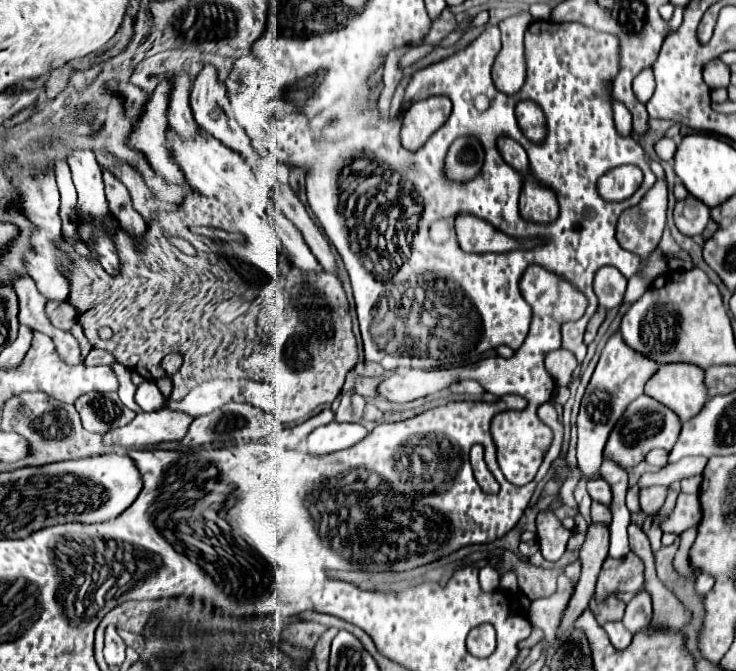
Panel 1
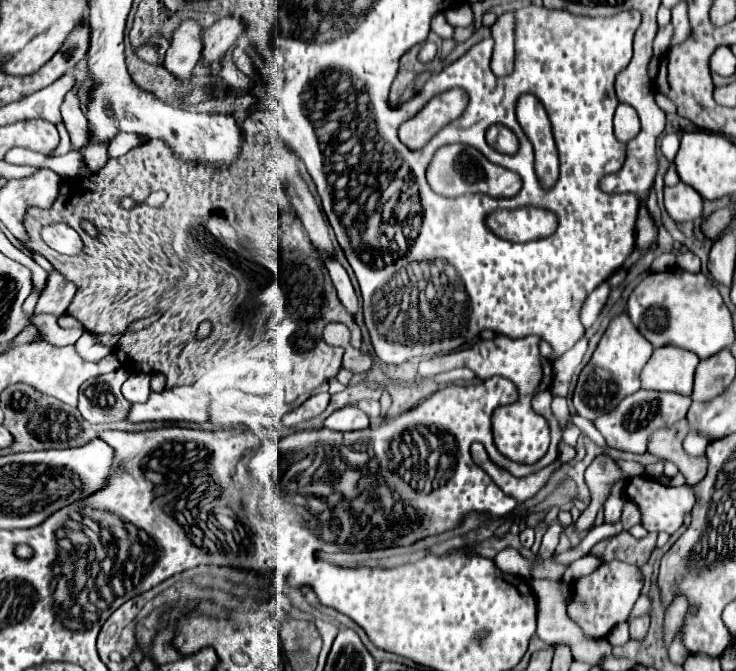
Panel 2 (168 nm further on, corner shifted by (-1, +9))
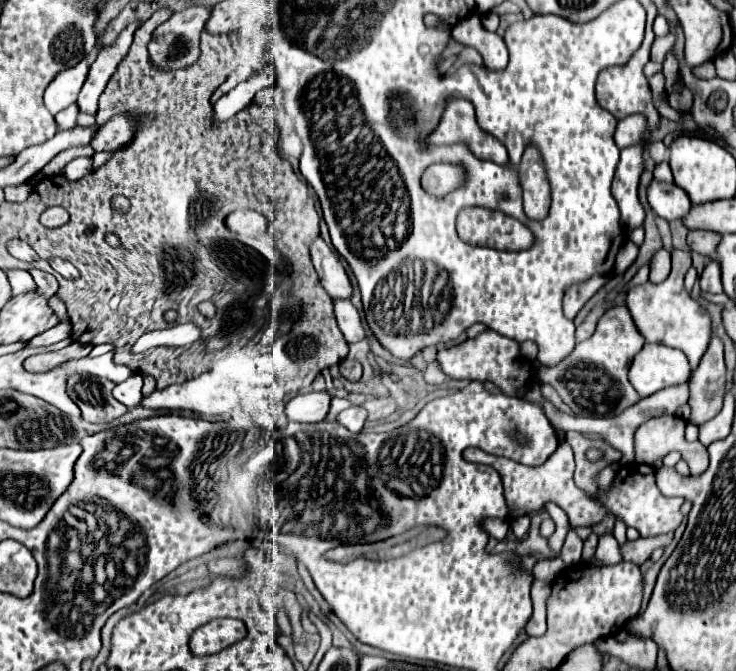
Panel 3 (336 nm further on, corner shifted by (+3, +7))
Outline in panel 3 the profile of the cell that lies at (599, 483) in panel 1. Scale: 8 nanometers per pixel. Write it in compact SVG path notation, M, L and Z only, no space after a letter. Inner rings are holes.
M606 533L604 537L600 537L600 543L598 543L594 557L596 557L596 563L602 563L602 565L614 565L614 563L622 561L620 545L616 543L612 533Z

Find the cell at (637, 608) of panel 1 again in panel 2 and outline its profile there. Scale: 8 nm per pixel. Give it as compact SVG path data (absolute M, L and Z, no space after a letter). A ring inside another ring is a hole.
M642 615L642 617L636 617L630 621L630 637L632 639L642 639L648 631L648 625L650 625L650 615Z

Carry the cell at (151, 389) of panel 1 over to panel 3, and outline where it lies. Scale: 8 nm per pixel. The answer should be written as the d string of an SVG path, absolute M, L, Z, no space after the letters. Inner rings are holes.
M132 375L126 381L118 383L114 387L114 397L124 403L126 407L136 407L142 401L142 377L140 375Z

